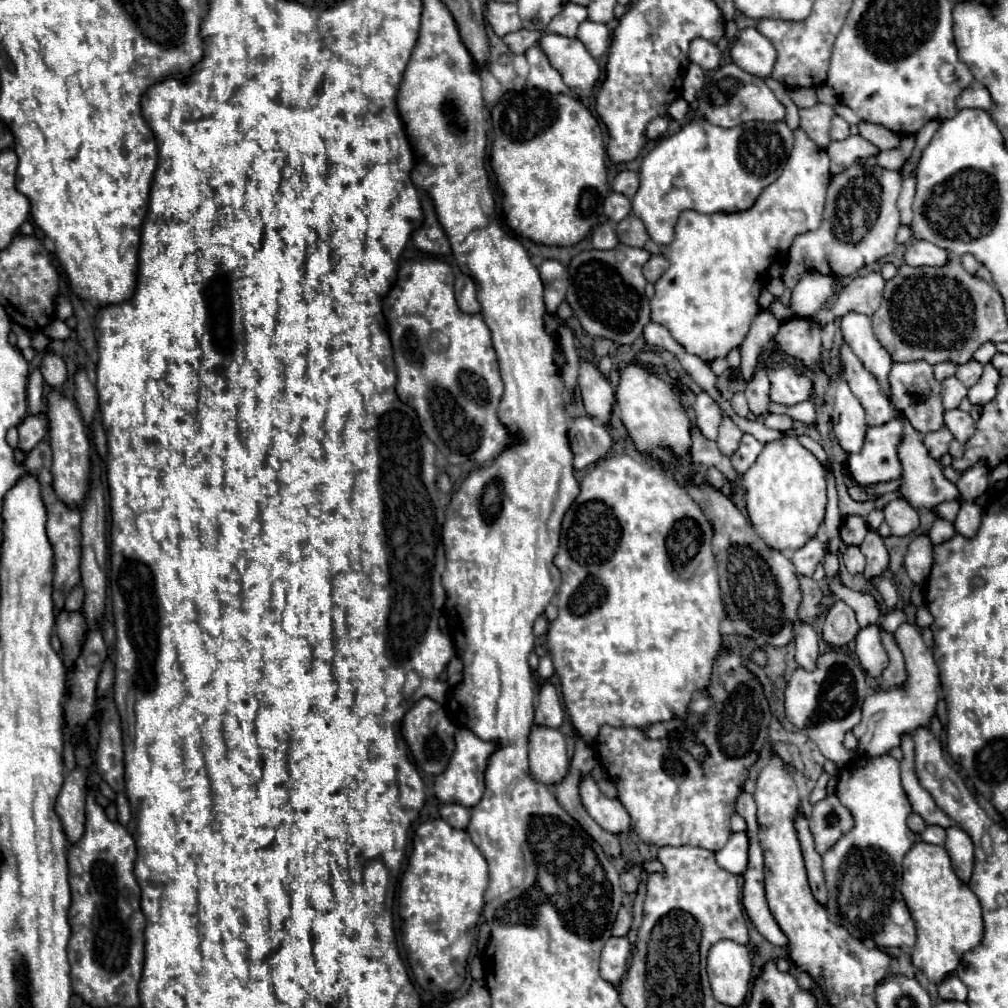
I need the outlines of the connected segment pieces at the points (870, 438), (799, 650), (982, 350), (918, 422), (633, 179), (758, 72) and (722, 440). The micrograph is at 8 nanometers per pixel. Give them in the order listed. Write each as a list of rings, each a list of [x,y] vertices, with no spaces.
[[[895,417],[885,425],[869,427],[863,451],[849,455],[849,471],[857,483],[881,483],[901,477],[901,463],[897,457],[897,445],[901,443],[901,419]]]
[[[799,625],[795,629],[795,661],[799,667],[813,671],[817,669],[817,657],[819,657],[819,637],[813,631],[811,625]]]
[[[989,341],[989,343],[983,343],[977,351],[975,351],[975,355],[973,355],[973,359],[975,361],[979,361],[979,363],[989,363],[991,359],[993,359],[993,355],[997,353],[997,349],[995,349],[995,345]]]
[[[911,361],[911,363],[893,363],[891,375],[891,401],[895,409],[903,411],[911,425],[919,433],[931,433],[937,431],[943,425],[943,405],[941,405],[941,383],[933,377],[933,367],[923,361]]]
[[[621,171],[615,177],[615,183],[613,183],[613,191],[615,193],[627,195],[631,199],[637,193],[637,189],[639,189],[639,175],[637,173],[633,173],[633,171]]]
[[[743,29],[731,47],[731,59],[743,71],[767,79],[771,77],[777,51],[773,43],[757,29]]]
[[[723,417],[723,423],[719,427],[719,437],[717,437],[717,447],[723,455],[731,457],[739,443],[741,443],[741,437],[743,437],[743,431],[729,419],[729,417]]]

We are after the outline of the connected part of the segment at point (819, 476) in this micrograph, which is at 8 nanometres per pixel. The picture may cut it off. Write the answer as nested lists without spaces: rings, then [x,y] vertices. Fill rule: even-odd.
[[[794,435],[767,443],[759,459],[743,475],[745,503],[755,533],[777,551],[795,551],[815,537],[825,517],[825,475],[817,457],[797,443]]]

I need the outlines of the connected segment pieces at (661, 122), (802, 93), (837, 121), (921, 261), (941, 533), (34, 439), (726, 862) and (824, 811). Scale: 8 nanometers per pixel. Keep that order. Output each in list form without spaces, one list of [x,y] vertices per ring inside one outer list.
[[[659,117],[659,119],[653,119],[653,121],[647,125],[647,129],[645,129],[645,137],[647,137],[649,141],[653,141],[653,139],[661,137],[661,135],[665,133],[667,125],[669,125],[669,117]]]
[[[799,87],[799,109],[811,107],[817,103],[817,93],[813,87]]]
[[[839,115],[833,117],[831,121],[831,139],[833,141],[839,141],[839,139],[847,139],[851,133],[849,133],[849,123],[845,119],[841,119]]]
[[[927,241],[909,243],[907,253],[905,253],[905,261],[911,267],[923,267],[923,265],[943,267],[949,263],[949,259],[951,259],[951,253],[947,249],[941,249],[933,243],[927,243]]]
[[[941,517],[933,523],[933,527],[931,527],[931,531],[929,531],[929,537],[931,537],[933,545],[939,545],[939,543],[951,539],[953,535],[955,535],[953,523],[949,523],[947,519],[941,519]]]
[[[47,413],[29,415],[17,427],[19,427],[19,447],[23,451],[31,451],[47,435],[47,427],[49,427]]]
[[[745,831],[733,833],[729,843],[715,853],[715,861],[721,869],[729,871],[731,875],[743,875],[747,871],[747,851],[749,851],[749,837]]]
[[[827,795],[823,801],[813,805],[809,827],[815,839],[817,853],[825,853],[841,839],[843,833],[853,827],[853,817],[839,803],[837,795]]]

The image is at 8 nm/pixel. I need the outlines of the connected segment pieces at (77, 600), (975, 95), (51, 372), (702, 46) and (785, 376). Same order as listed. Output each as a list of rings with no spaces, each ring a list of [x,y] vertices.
[[[75,587],[71,593],[69,593],[69,597],[67,597],[67,601],[65,601],[65,607],[69,609],[69,611],[77,611],[77,609],[81,609],[81,603],[83,603],[83,589],[81,587]]]
[[[973,83],[971,87],[967,87],[967,89],[959,95],[959,99],[957,99],[957,109],[971,107],[971,109],[989,111],[991,105],[993,105],[993,101],[991,101],[989,91],[987,91],[983,85],[977,85],[977,83]]]
[[[47,351],[45,357],[43,357],[43,363],[41,363],[41,373],[45,377],[45,383],[51,387],[51,389],[61,389],[67,381],[67,367],[65,367],[65,361],[61,357],[57,357],[55,353]]]
[[[693,39],[691,47],[689,47],[689,61],[697,63],[699,67],[703,67],[705,71],[711,71],[719,65],[719,49],[717,45],[705,41],[705,39]]]
[[[777,365],[769,369],[771,401],[779,405],[797,405],[811,395],[811,381],[789,365]]]

